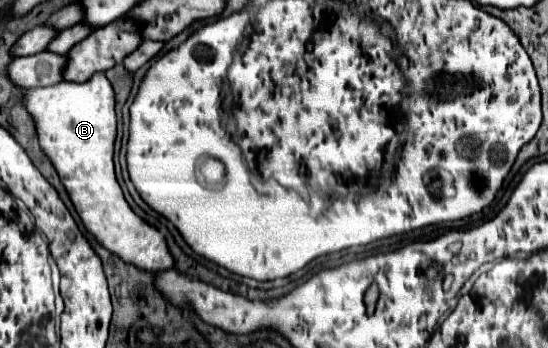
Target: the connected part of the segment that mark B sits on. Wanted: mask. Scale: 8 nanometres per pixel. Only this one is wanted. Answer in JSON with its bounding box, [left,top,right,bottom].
[25,72,173,272]

